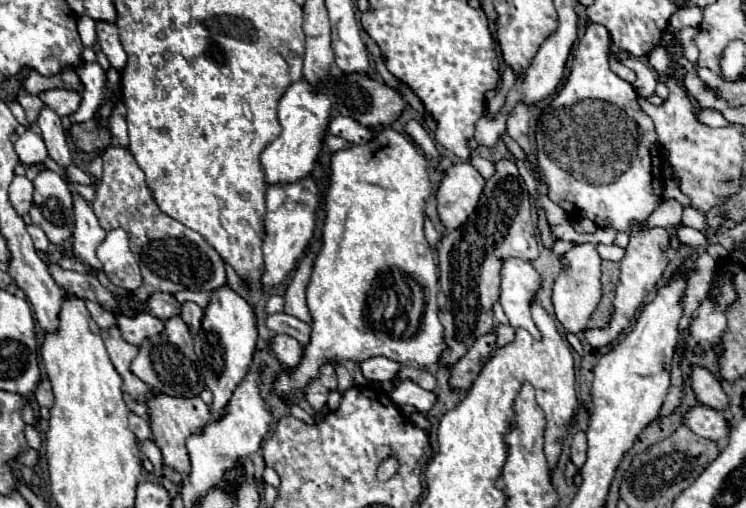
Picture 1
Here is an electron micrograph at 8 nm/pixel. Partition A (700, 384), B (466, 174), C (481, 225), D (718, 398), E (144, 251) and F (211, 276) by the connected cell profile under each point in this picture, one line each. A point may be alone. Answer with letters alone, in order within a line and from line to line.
A D
B
C
E F

